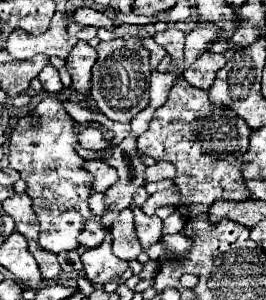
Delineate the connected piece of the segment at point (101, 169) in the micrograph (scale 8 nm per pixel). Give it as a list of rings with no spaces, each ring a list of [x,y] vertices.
[[[94,159],[84,163],[84,169],[88,169],[94,175],[94,191],[106,191],[110,185],[118,181],[118,173],[114,167],[110,167],[102,159]]]

